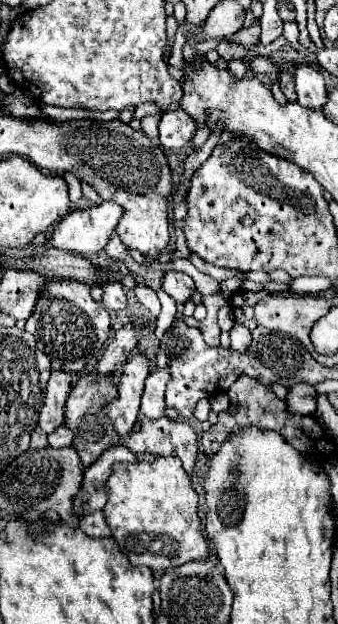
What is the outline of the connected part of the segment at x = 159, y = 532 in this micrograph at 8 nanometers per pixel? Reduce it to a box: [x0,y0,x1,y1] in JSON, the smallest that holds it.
[103,456,209,570]

